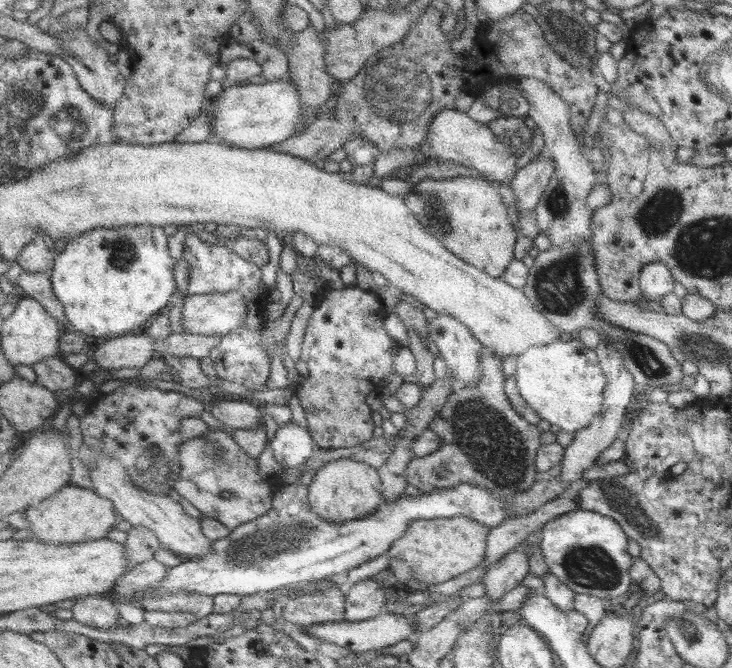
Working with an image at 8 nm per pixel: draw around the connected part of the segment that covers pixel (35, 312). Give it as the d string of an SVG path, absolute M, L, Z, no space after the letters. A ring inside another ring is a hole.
M23 294L16 310L5 322L3 343L6 356L14 366L25 364L33 367L42 360L51 359L62 353L61 337L64 331L59 320L52 316L40 299Z

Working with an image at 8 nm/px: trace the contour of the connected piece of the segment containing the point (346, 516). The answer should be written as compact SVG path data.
M334 460L324 464L311 484L310 504L328 521L343 523L375 515L385 506L387 498L383 478L377 468L358 460Z

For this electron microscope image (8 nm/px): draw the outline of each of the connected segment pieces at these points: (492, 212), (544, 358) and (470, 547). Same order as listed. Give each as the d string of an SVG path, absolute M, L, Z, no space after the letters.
M473 176L442 180L428 177L414 184L406 201L416 217L428 226L428 231L435 233L446 248L477 269L483 269L490 276L500 279L514 260L512 250L516 244L516 232L508 220L508 210L492 182Z
M578 339L529 346L517 356L513 372L522 398L540 418L568 433L587 428L600 413L607 383L597 354Z
M467 516L415 520L404 538L390 549L389 570L398 580L410 584L412 579L426 581L431 587L450 580L461 579L463 574L480 567L487 557L487 536L490 529Z

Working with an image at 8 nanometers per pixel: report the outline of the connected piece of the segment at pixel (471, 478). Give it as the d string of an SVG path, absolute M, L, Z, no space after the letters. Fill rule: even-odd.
M488 348L482 352L483 378L475 387L457 387L450 397L448 404L438 415L431 430L436 431L442 437L442 448L432 455L414 458L408 468L408 481L410 485L418 488L421 492L434 492L434 490L452 490L460 484L470 484L476 488L482 488L486 492L498 494L506 500L515 495L528 491L536 482L536 454L540 448L541 432L537 426L530 424L512 410L506 394L504 394L504 376L500 370L500 356L494 354Z

